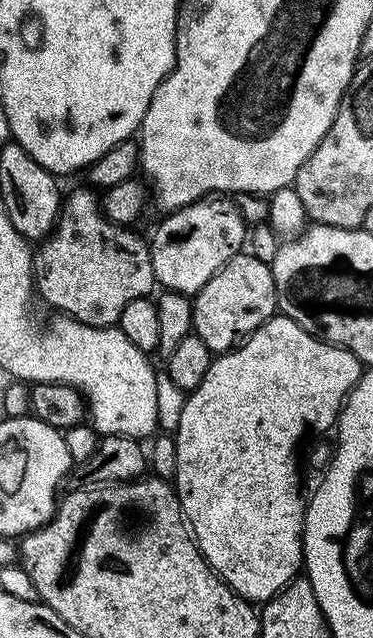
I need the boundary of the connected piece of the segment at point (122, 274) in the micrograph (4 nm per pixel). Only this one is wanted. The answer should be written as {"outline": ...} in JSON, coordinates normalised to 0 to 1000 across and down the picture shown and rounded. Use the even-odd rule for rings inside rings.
{"outline":[[[220,295],[172,307],[145,359],[91,398],[88,453],[161,492],[231,509],[308,513],[340,476],[418,451],[405,387],[349,357],[300,351],[279,339],[268,310],[241,295]]]}

